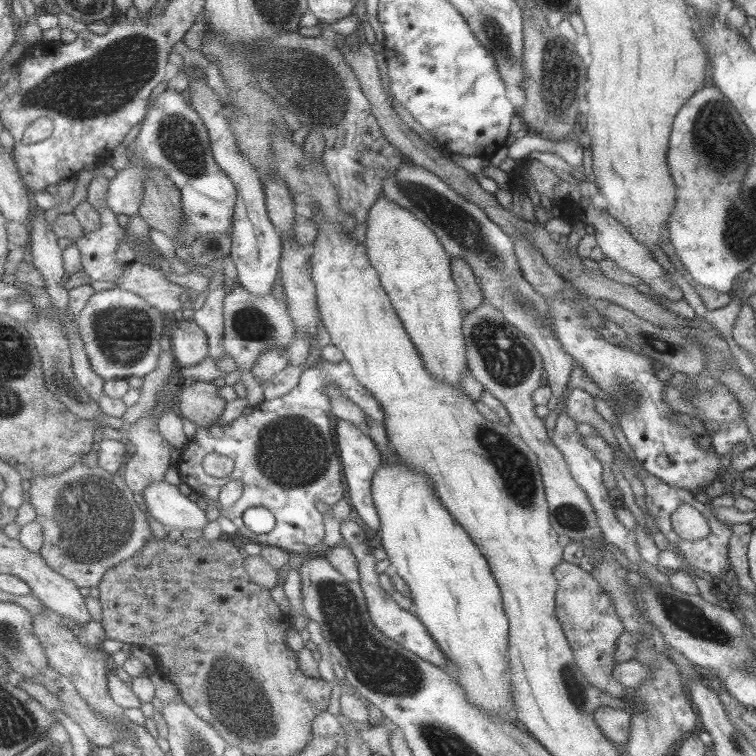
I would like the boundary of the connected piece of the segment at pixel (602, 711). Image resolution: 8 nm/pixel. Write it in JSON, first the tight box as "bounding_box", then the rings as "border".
{"bounding_box":[593,706,629,745],"border":[[[601,706],[593,711],[593,720],[601,734],[611,743],[624,745],[628,741],[629,720],[628,710]]]}

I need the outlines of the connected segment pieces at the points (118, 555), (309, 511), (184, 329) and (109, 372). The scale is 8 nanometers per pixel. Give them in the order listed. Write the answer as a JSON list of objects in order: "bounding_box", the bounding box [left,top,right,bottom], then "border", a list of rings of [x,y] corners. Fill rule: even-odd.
[{"bounding_box":[30,464,154,588],"border":[[[77,464],[58,476],[35,476],[30,484],[30,500],[36,510],[36,520],[45,532],[46,540],[40,554],[59,574],[74,580],[79,588],[98,587],[109,568],[133,559],[154,540],[151,524],[135,502],[134,490],[124,476],[117,476],[101,467]]]},{"bounding_box":[177,359,386,555],"border":[[[321,359],[305,370],[299,378],[298,385],[284,395],[263,401],[258,407],[253,408],[252,413],[241,414],[225,425],[215,424],[202,427],[180,452],[177,470],[181,482],[186,483],[195,493],[205,495],[213,502],[217,502],[220,500],[223,486],[226,486],[229,480],[241,480],[245,486],[243,497],[234,506],[222,510],[221,515],[229,519],[243,537],[261,546],[279,546],[291,554],[303,555],[309,548],[319,547],[325,538],[325,520],[320,512],[320,504],[335,505],[346,498],[345,486],[343,486],[344,466],[341,462],[340,449],[337,440],[332,440],[327,430],[331,428],[331,408],[333,408],[331,395],[326,390],[329,382],[337,382],[337,388],[341,388],[343,394],[356,402],[371,419],[385,422],[386,409],[383,408],[383,404],[358,380],[352,364],[347,359],[338,363]],[[211,453],[224,454],[235,460],[235,471],[230,478],[214,478],[207,474],[203,462]],[[255,506],[263,506],[273,512],[277,525],[272,532],[257,534],[246,526],[245,512]]]},{"bounding_box":[171,320,209,367],"border":[[[181,320],[176,322],[177,328],[171,335],[171,350],[175,354],[180,366],[188,367],[203,362],[209,354],[209,337],[205,329],[197,324],[195,320]]]},{"bounding_box":[78,288,165,398],"border":[[[121,288],[95,293],[82,310],[78,323],[93,369],[106,380],[104,392],[107,395],[123,398],[132,388],[125,378],[145,377],[159,366],[165,313],[137,293]]]}]

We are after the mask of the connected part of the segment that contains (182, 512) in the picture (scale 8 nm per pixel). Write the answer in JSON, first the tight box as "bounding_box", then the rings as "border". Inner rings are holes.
{"bounding_box":[142,482,210,532],"border":[[[169,482],[146,487],[142,495],[150,515],[166,529],[203,532],[210,524],[205,510]]]}

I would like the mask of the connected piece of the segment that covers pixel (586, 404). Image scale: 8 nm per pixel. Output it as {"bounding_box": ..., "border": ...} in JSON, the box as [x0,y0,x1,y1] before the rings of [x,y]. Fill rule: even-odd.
{"bounding_box":[565,388,620,453],"border":[[[574,388],[570,391],[565,402],[565,413],[575,419],[575,423],[587,423],[594,428],[605,442],[615,451],[620,453],[613,431],[609,423],[595,411],[593,399],[584,390]]]}

